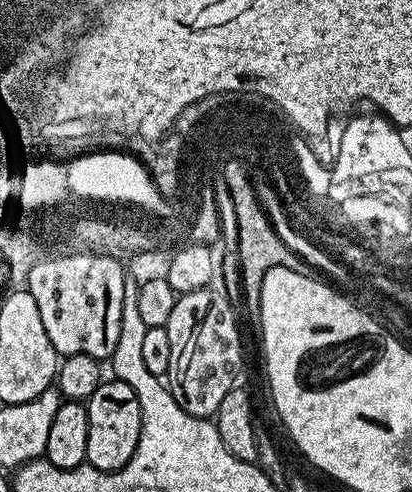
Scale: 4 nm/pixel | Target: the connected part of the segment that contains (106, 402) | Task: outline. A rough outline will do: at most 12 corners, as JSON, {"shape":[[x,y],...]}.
{"shape":[[126,382],[85,403],[86,462],[107,472],[136,452],[142,409]]}

